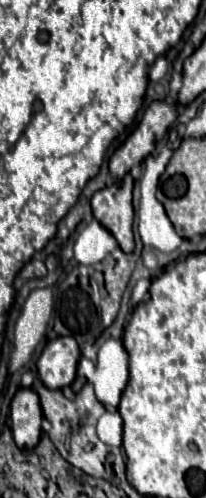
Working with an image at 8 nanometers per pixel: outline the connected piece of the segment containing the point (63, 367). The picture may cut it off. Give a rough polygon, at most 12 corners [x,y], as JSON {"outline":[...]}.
{"outline":[[75,338],[51,340],[37,360],[41,382],[61,390],[81,358]]}

